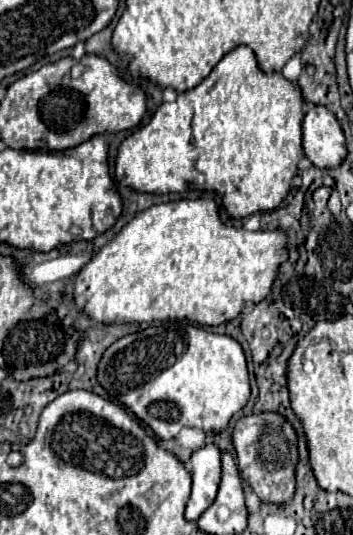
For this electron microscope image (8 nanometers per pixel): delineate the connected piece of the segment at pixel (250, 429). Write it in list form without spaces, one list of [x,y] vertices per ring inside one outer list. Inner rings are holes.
[[[275,412],[251,414],[237,420],[233,430],[235,460],[249,480],[251,488],[263,502],[287,504],[295,492],[295,464],[297,464],[297,434],[289,422]]]

